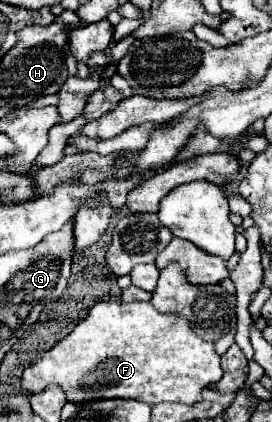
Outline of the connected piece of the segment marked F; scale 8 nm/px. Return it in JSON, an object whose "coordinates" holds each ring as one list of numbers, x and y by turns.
{"coordinates":[[98,302,90,314,76,324,70,336,64,336,42,356,42,360,22,372,22,388,30,394,40,394,50,384,56,384,64,390,68,402,134,398,148,402,150,406,160,402,194,404,202,400,202,390,220,378,220,356,214,352,214,344,194,334,188,320,180,316,174,318,174,314,162,314,150,302]]}

